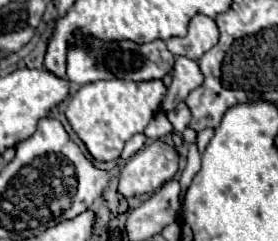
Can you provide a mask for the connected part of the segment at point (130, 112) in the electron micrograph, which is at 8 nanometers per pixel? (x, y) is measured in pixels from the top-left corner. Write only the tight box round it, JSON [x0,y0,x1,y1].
[65,79,165,161]

